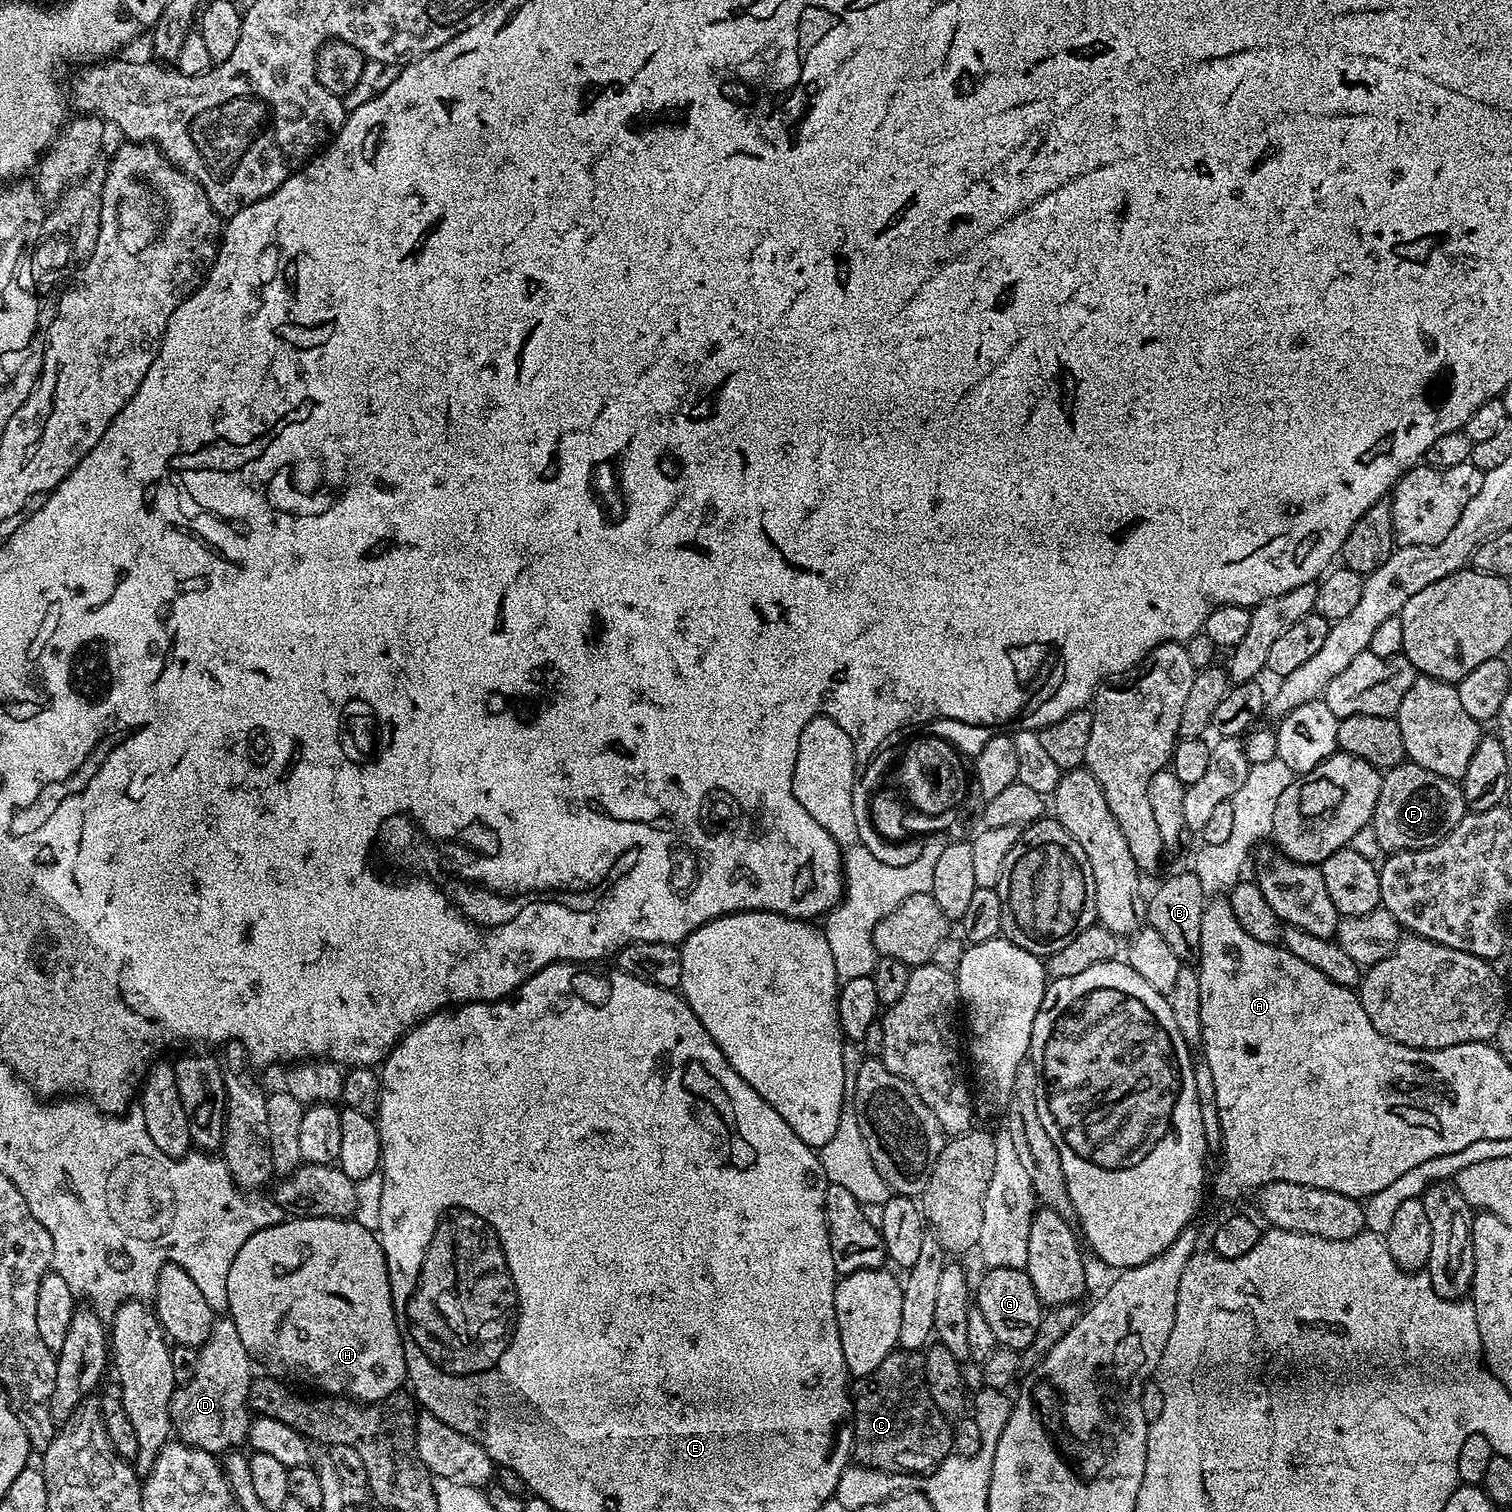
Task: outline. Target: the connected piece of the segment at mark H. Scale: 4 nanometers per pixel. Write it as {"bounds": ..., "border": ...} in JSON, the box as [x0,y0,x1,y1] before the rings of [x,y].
{"bounds":[226,1218,408,1404],"border":[[[288,1218],[282,1224],[258,1230],[258,1234],[246,1238],[246,1246],[238,1250],[238,1258],[234,1258],[234,1263],[230,1266],[230,1274],[226,1274],[226,1298],[228,1299],[227,1315],[234,1322],[234,1326],[238,1326],[238,1338],[242,1338],[242,1346],[246,1346],[248,1355],[253,1361],[260,1363],[261,1360],[262,1363],[268,1364],[269,1373],[279,1374],[281,1377],[289,1376],[300,1384],[309,1384],[310,1387],[317,1388],[317,1390],[312,1390],[320,1394],[366,1404],[374,1404],[395,1397],[403,1389],[400,1388],[403,1384],[405,1387],[408,1380],[406,1354],[394,1314],[394,1302],[384,1251],[377,1233],[371,1228],[362,1226],[354,1218],[306,1218],[305,1220]]]}

